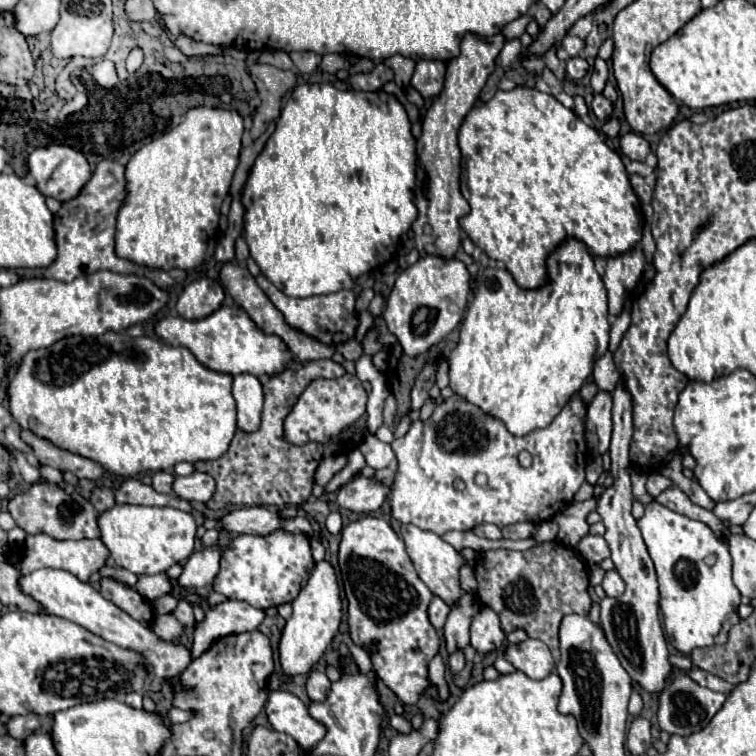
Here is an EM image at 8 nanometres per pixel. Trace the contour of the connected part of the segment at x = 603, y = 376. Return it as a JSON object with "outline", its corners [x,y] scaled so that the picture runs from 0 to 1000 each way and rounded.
{"outline":[[[803,466],[798,468],[787,484],[784,484],[784,503],[787,508],[795,513],[795,516],[803,516],[803,519],[811,519],[813,516],[813,505],[819,503],[819,492],[811,481],[811,468]]]}

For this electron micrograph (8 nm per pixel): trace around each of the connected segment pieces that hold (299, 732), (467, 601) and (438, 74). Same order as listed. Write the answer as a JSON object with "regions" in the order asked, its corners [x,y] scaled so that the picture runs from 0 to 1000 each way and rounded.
{"regions":[[[[358,915],[351,939],[358,960],[390,976],[401,992],[417,989],[433,971],[430,958],[414,952],[406,934],[385,915]]],[[[612,786],[604,796],[597,799],[597,810],[586,831],[594,865],[620,852],[620,828],[626,812],[631,810],[634,810],[634,794],[628,786]]],[[[554,79],[549,87],[549,98],[544,103],[544,114],[554,119],[554,124],[562,132],[575,130],[586,116],[589,90],[589,82],[581,79]]]]}

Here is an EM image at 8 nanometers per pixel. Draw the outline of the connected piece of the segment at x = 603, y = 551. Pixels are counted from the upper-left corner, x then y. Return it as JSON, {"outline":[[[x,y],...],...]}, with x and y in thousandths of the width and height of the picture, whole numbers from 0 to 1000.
{"outline":[[[782,706],[771,709],[771,712],[766,714],[766,720],[761,722],[761,728],[763,728],[766,735],[776,743],[776,749],[787,749],[787,746],[792,746],[795,741],[806,738],[806,733],[808,733],[803,717],[798,714],[798,709],[782,709]]]}

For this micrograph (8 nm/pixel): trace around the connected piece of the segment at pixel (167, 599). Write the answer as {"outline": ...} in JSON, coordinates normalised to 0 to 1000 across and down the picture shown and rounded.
{"outline":[[[228,786],[197,794],[201,799],[205,813],[216,813],[226,811],[234,802],[235,792]]]}

